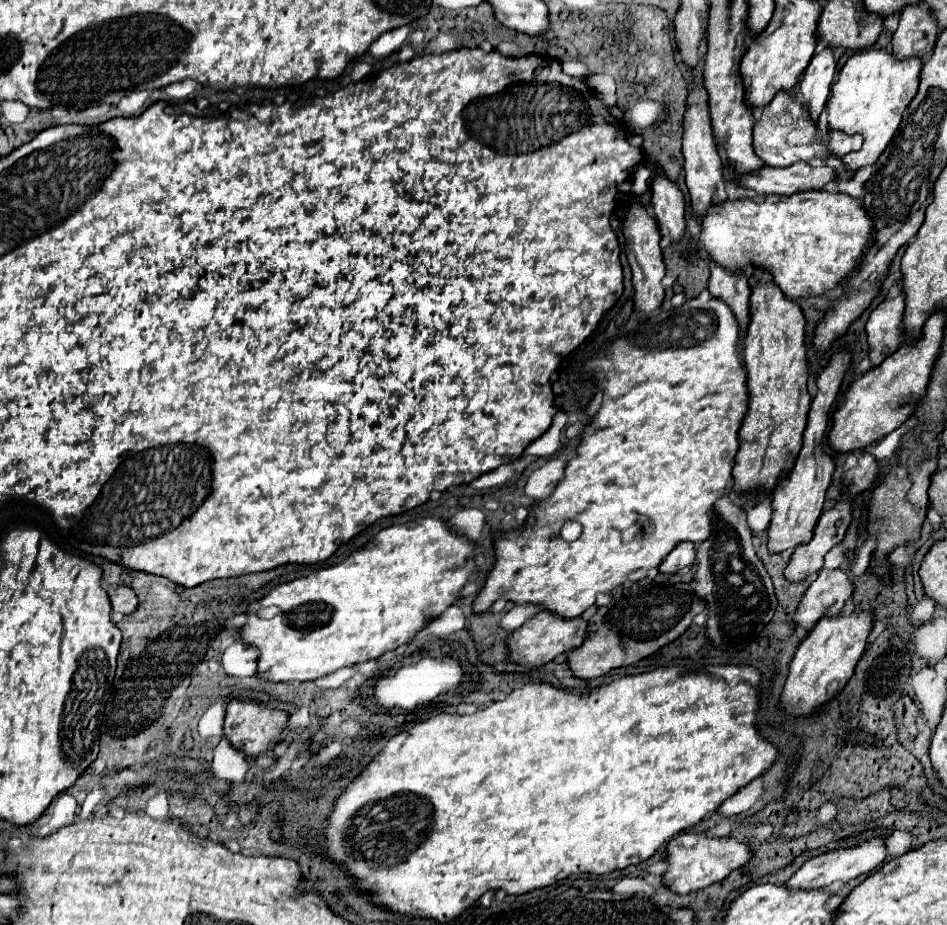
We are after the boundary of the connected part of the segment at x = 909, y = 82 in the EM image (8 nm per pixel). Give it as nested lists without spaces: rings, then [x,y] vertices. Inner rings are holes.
[[[866,48],[862,52],[856,52],[842,66],[828,100],[828,110],[830,110],[828,126],[838,128],[846,134],[860,132],[864,136],[862,150],[842,158],[846,170],[864,168],[880,158],[888,142],[894,138],[902,122],[904,110],[918,92],[920,70],[922,70],[922,60],[918,56],[900,60],[888,50],[876,50],[876,48]]]

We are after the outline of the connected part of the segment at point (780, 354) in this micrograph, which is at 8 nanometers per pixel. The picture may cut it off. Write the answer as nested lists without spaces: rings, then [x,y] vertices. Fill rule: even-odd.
[[[710,260],[710,282],[708,282],[708,290],[710,290],[710,294],[712,296],[718,296],[718,298],[722,298],[722,300],[726,300],[726,304],[730,304],[730,308],[732,308],[732,312],[734,312],[734,316],[738,316],[738,322],[740,322],[740,328],[742,328],[742,336],[746,334],[746,338],[744,338],[744,346],[742,346],[742,360],[744,360],[744,366],[746,366],[746,372],[748,372],[748,392],[750,392],[750,408],[748,408],[748,414],[746,414],[746,418],[744,418],[744,422],[742,422],[742,428],[740,428],[740,450],[738,450],[738,454],[736,454],[736,460],[734,460],[734,480],[736,480],[736,484],[734,484],[734,490],[736,492],[748,492],[748,490],[754,490],[754,488],[764,488],[764,494],[766,492],[770,492],[774,486],[776,486],[776,482],[790,470],[790,464],[792,464],[792,460],[794,460],[794,456],[800,452],[800,448],[802,448],[802,434],[804,434],[804,430],[806,430],[806,418],[808,418],[808,410],[810,410],[810,404],[812,404],[812,396],[810,396],[810,392],[808,392],[808,358],[806,358],[806,318],[804,318],[804,314],[802,314],[802,310],[800,310],[800,306],[798,304],[794,304],[776,284],[774,284],[774,280],[772,280],[772,276],[768,274],[768,272],[764,272],[762,268],[756,268],[754,266],[754,272],[752,272],[752,286],[748,288],[748,274],[746,272],[728,272],[726,268],[722,268],[720,264],[716,264],[714,260]],[[748,296],[750,296],[750,324],[748,324]],[[746,324],[748,324],[748,328],[746,328]]]

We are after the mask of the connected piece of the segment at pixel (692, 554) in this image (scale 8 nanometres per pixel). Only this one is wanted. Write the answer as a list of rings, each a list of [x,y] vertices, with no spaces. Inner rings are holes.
[[[682,542],[680,546],[676,546],[676,548],[664,558],[664,562],[660,564],[658,570],[660,570],[662,574],[674,574],[674,572],[682,570],[684,566],[692,564],[694,558],[696,558],[696,548],[694,548],[694,544]]]

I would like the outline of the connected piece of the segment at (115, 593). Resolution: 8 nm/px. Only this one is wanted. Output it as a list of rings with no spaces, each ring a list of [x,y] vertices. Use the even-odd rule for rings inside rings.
[[[110,584],[110,586],[106,586],[106,592],[110,596],[110,602],[112,602],[112,610],[114,612],[132,614],[138,608],[138,598],[134,596],[134,592],[132,592],[130,586]]]

